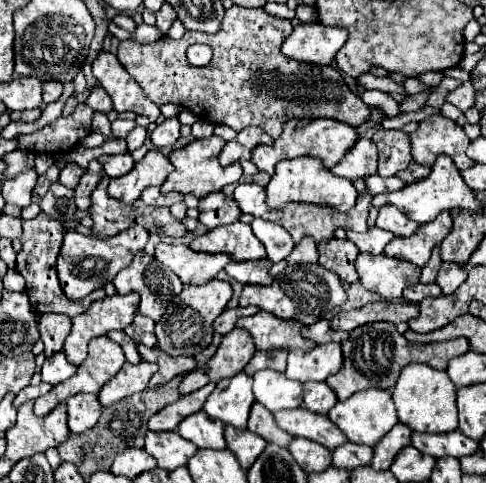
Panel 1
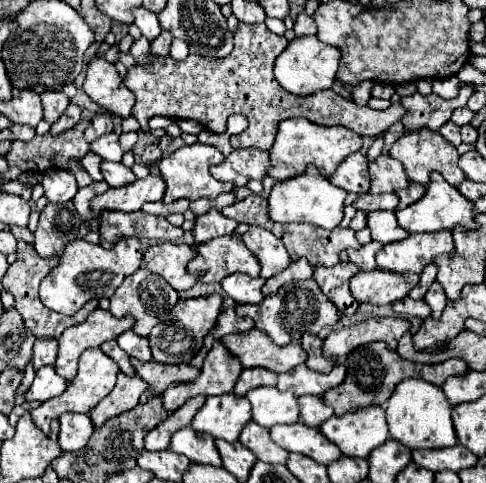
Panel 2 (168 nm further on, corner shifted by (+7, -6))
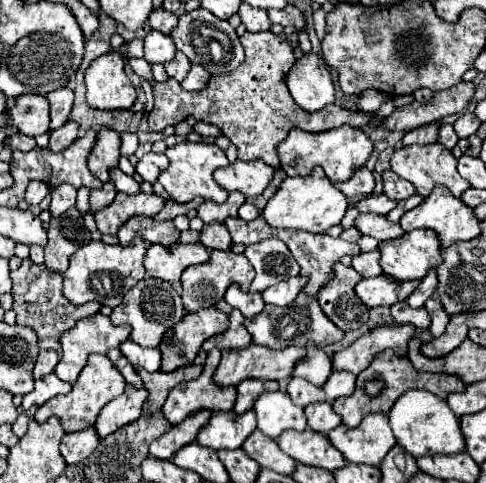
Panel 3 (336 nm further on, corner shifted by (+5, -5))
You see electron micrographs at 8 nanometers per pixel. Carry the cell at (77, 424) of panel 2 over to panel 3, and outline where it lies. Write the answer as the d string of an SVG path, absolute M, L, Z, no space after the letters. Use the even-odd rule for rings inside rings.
M86 427L82 431L66 433L62 437L60 451L62 451L62 457L66 459L66 463L74 465L74 463L80 463L82 459L86 459L96 449L98 443L100 443L100 437L98 437L96 429Z

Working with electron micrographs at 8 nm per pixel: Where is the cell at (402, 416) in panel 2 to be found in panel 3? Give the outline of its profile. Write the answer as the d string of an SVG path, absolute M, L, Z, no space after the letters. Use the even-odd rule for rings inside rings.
M406 391L406 395L402 395L398 403L394 403L388 415L396 443L414 457L438 453L450 455L460 453L464 449L464 437L460 431L458 417L450 411L444 399L438 399L438 395L430 395L430 391Z

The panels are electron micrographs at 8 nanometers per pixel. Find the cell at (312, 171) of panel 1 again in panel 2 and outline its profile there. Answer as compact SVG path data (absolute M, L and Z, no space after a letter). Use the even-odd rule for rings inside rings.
M308 168L302 176L278 182L272 188L268 198L268 216L272 222L308 222L326 230L334 230L344 218L344 198L346 192L342 188L336 188L328 178L320 176L318 168Z

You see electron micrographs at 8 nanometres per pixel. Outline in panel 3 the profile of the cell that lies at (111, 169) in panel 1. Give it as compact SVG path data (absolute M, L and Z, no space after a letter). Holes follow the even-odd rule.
M114 167L114 171L110 171L110 179L112 179L112 183L116 185L116 189L118 189L120 193L134 195L134 193L138 193L138 191L140 191L138 181L136 181L134 177L130 177L130 175L122 173L118 167Z

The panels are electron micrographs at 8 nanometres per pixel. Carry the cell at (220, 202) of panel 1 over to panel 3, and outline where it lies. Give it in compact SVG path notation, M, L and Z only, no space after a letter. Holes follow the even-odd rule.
M214 221L214 223L208 223L208 225L202 227L200 243L204 247L208 247L208 249L222 249L222 251L226 251L226 249L230 249L232 239L230 239L230 233L228 233L226 225Z

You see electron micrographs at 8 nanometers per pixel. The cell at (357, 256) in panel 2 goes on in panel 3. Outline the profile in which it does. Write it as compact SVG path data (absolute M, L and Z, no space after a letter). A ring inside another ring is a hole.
M368 251L368 253L360 253L352 259L352 267L362 275L362 277L376 277L382 275L382 267L380 267L380 251Z

